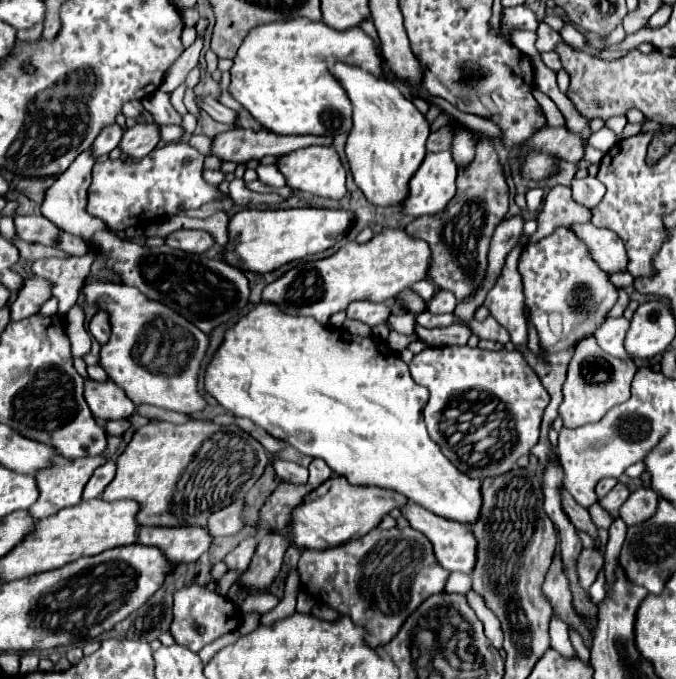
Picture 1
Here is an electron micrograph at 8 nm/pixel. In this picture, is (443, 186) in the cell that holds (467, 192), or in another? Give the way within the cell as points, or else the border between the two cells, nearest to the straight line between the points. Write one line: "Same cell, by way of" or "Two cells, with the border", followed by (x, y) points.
Two cells, with the border (415, 219), (420, 216), (435, 215), (439, 211), (444, 210), (444, 208), (447, 208), (450, 200), (453, 200), (457, 192), (459, 169)

